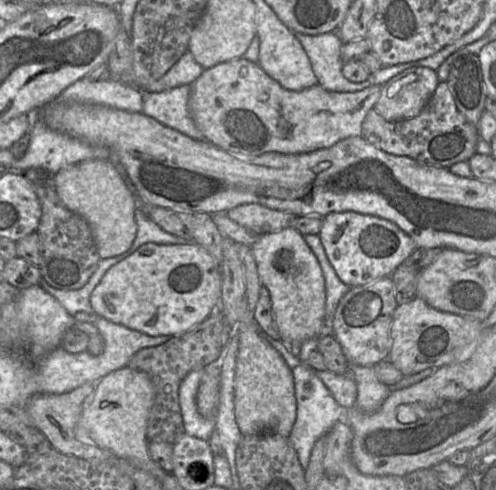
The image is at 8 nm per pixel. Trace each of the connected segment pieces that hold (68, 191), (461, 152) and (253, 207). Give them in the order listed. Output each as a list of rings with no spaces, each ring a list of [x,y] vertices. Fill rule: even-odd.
[[[93,159],[69,165],[56,174],[55,185],[62,203],[88,222],[100,259],[118,256],[129,250],[137,232],[136,200],[114,160]]]
[[[439,81],[431,98],[416,117],[390,122],[371,109],[362,124],[362,136],[376,148],[395,156],[407,156],[422,164],[449,168],[453,164],[468,161],[476,152],[480,140],[478,125],[470,123],[457,109],[446,81]]]
[[[256,203],[239,205],[229,210],[227,216],[258,236],[293,227],[297,217],[290,212],[270,209]]]

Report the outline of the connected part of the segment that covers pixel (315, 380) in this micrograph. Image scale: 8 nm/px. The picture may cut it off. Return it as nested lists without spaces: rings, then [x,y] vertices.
[[[319,338],[307,339],[302,343],[302,348],[298,355],[301,364],[292,369],[297,415],[288,439],[297,453],[302,468],[305,470],[308,467],[315,443],[321,437],[325,437],[334,424],[339,421],[345,421],[345,411],[347,410],[336,402],[324,383],[316,376],[315,371],[307,366],[310,353],[317,350]]]

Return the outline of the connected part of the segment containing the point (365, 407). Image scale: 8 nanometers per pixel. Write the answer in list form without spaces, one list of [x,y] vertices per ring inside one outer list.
[[[348,363],[348,372],[357,386],[357,408],[364,413],[377,411],[390,394],[390,387],[377,379],[375,367]]]

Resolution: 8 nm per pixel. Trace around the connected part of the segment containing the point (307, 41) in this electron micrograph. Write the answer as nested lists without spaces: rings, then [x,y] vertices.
[[[336,32],[320,35],[295,33],[311,62],[318,84],[328,91],[356,92],[371,85],[371,74],[363,82],[351,82],[342,74],[340,50],[343,41]]]

